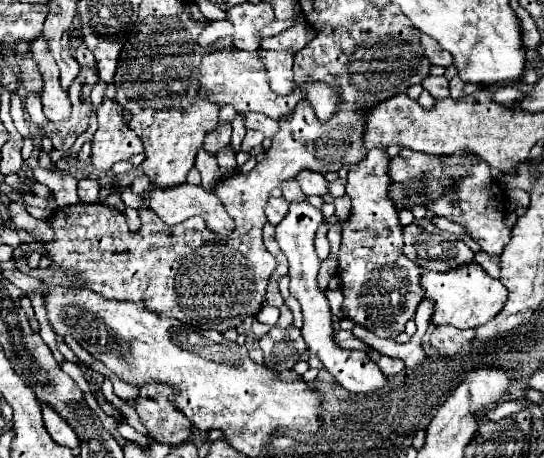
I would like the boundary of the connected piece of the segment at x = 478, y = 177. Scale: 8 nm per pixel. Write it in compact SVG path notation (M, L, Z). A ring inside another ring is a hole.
M473 157L469 177L457 179L457 183L453 183L453 187L445 189L445 195L441 195L439 199L431 201L425 207L429 211L433 211L435 215L447 217L449 221L461 225L467 231L467 235L481 245L481 251L485 251L489 255L499 255L511 239L511 231L503 223L505 193L497 185L497 181L493 181L493 177L489 175L489 165L483 159Z

